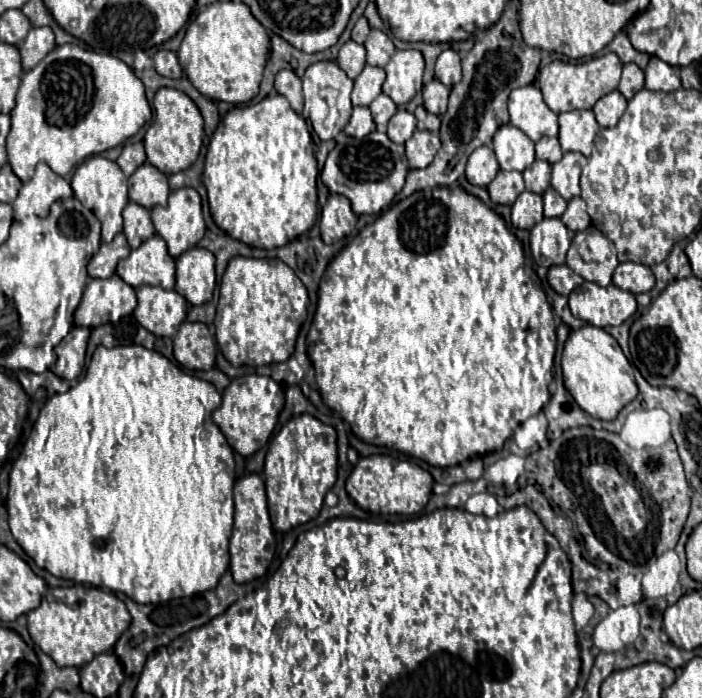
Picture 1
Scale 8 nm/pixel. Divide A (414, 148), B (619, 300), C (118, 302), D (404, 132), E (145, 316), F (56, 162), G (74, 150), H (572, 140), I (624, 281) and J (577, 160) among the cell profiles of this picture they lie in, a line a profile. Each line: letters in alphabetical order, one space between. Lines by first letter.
A
B
C
D
E
F G
H
I
J

